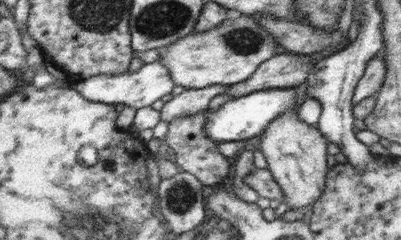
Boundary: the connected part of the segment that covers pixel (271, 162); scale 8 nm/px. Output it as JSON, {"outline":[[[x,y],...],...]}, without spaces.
{"outline":[[[296,108],[280,113],[280,116],[272,120],[267,128],[260,133],[258,138],[258,150],[265,157],[267,169],[270,171],[276,185],[282,189],[282,201],[288,204],[288,210],[304,208],[307,204],[315,204],[323,194],[326,186],[326,142],[327,139],[321,134],[316,126],[306,124],[296,115]]]}

